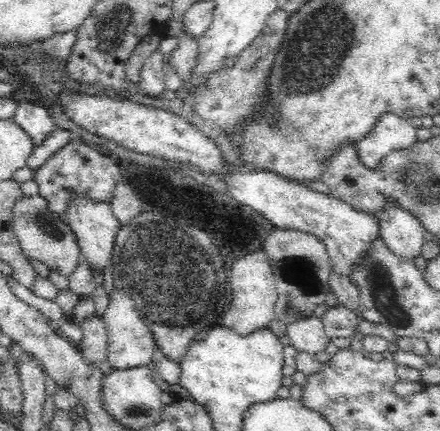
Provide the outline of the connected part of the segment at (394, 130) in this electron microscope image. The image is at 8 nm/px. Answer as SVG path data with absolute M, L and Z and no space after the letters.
M387 112L380 115L372 130L357 143L357 157L366 168L373 169L390 151L409 147L415 140L415 129L406 117Z

